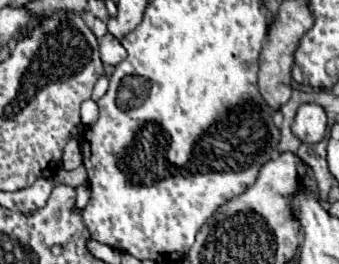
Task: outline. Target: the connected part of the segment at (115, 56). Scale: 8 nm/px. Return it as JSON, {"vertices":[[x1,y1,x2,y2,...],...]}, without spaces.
{"vertices":[[104,35,100,39,100,57,104,65,118,65,120,61,124,61,126,57,126,49,120,45,118,39,114,39,112,35]]}

